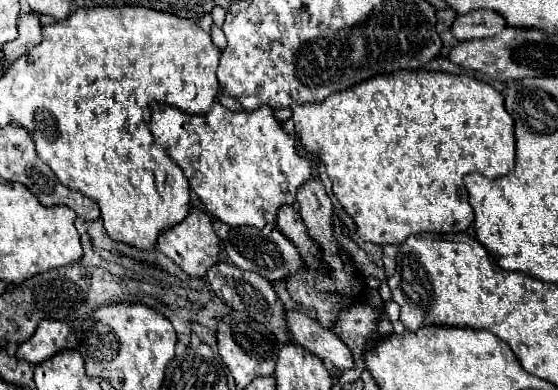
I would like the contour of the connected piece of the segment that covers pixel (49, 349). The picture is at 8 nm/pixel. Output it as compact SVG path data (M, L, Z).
M41 321L35 335L21 343L17 349L17 359L25 359L31 365L37 365L59 351L75 349L75 333L61 321Z

